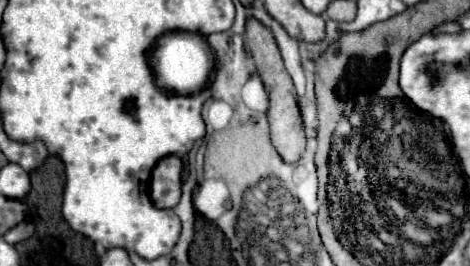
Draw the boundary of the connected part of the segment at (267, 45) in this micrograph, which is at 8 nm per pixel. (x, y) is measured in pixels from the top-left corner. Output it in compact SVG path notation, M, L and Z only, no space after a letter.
M249 17L247 19L247 31L245 31L245 47L251 49L251 57L255 61L257 73L263 79L263 85L269 93L269 127L271 127L271 141L277 149L277 153L281 155L281 159L285 163L295 163L301 159L303 151L305 151L305 133L303 133L303 121L301 121L301 113L297 107L297 95L295 95L295 87L291 77L287 75L285 67L283 67L283 59L279 53L279 47L271 35L271 31L267 27L263 27L257 19Z

